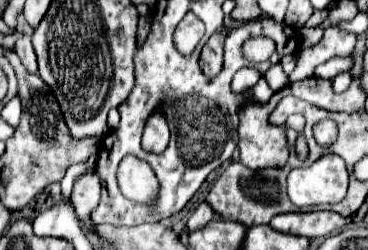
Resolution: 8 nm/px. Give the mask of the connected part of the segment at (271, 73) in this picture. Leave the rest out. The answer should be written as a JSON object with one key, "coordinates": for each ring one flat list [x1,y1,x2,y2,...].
{"coordinates":[[273,65,273,67,265,73,265,79,267,79,267,83,269,83,269,87,271,87,273,91,279,91,281,87,285,87,285,85,289,83,287,75,281,71,281,65]]}

